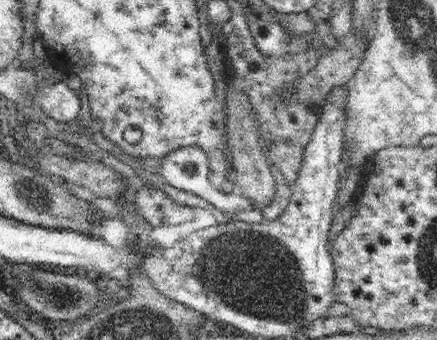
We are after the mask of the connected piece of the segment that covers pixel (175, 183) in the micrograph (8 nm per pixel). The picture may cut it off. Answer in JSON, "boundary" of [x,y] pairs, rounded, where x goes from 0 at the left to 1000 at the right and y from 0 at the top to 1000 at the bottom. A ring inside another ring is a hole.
{"boundary":[[[430,426],[403,450],[380,456],[375,468],[380,474],[371,474],[371,497],[362,503],[362,515],[375,515],[394,550],[449,568],[517,626],[522,621],[531,626],[535,615],[549,609],[549,597],[558,597],[554,579],[513,574],[508,562],[490,556],[490,544],[481,544],[471,521],[481,509],[481,491],[476,491],[481,468],[462,432]]]}

